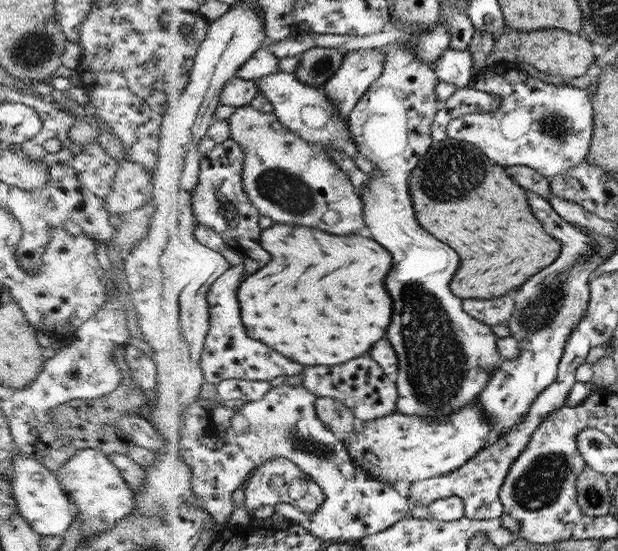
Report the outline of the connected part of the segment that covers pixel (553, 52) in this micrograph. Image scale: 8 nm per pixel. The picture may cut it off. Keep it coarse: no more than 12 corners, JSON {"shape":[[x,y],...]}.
{"shape":[[508,29],[493,60],[577,78],[591,70],[585,36]]}

